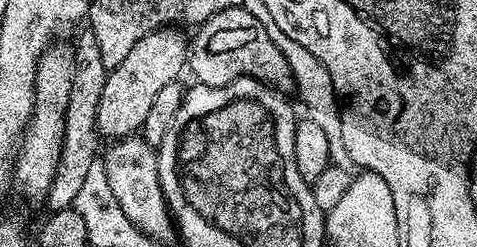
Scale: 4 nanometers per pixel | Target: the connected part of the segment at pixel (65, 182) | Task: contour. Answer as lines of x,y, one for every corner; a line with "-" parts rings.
85,28
78,36
77,42
73,46
73,59
75,60
75,76
71,84
71,96
67,100
67,116
63,124
63,148
59,156
59,168
55,170
55,180
49,189
49,197
47,206
50,211
70,209
75,200
75,196
79,193
90,170
91,164
99,161
99,150
97,154
97,142
99,143
99,135
97,133
97,117
99,116
99,96
103,96
103,84
105,83
105,75
107,73
103,64
103,56
99,53
99,40
95,38
92,30

